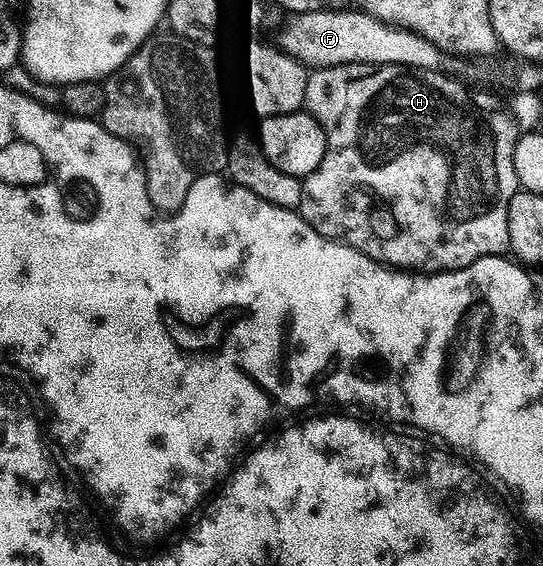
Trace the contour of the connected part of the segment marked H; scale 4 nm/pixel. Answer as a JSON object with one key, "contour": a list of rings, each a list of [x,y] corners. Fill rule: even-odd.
{"contour":[[[327,65],[317,67],[309,73],[307,79],[307,91],[305,92],[304,108],[325,128],[326,136],[330,140],[332,148],[325,154],[323,163],[319,163],[319,167],[313,173],[309,173],[304,179],[305,194],[299,206],[299,212],[302,219],[311,227],[315,227],[315,231],[319,231],[319,235],[323,235],[332,241],[338,241],[344,245],[350,245],[355,251],[359,251],[363,255],[367,255],[371,259],[380,261],[382,265],[388,265],[394,269],[403,269],[406,271],[420,271],[423,273],[446,273],[452,269],[462,269],[471,263],[475,263],[484,257],[499,257],[509,249],[509,232],[507,231],[507,213],[511,207],[511,199],[519,192],[517,184],[517,176],[515,175],[515,143],[519,136],[519,128],[517,129],[517,121],[501,106],[501,101],[497,97],[492,97],[489,93],[476,93],[473,89],[468,89],[465,85],[460,85],[453,78],[453,75],[446,75],[441,71],[427,71],[426,69],[412,69],[406,65]]]}

